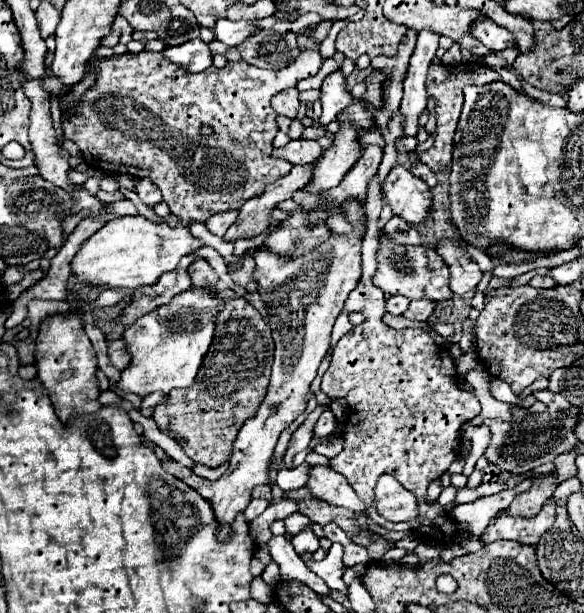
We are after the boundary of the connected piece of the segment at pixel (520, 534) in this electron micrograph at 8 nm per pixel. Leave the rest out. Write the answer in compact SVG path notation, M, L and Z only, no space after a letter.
M549 498L543 504L541 512L533 518L513 518L507 514L507 510L499 510L499 514L495 516L495 522L489 524L481 534L481 542L489 544L495 540L515 540L521 544L535 546L539 538L553 526L555 508L557 508L555 500Z

